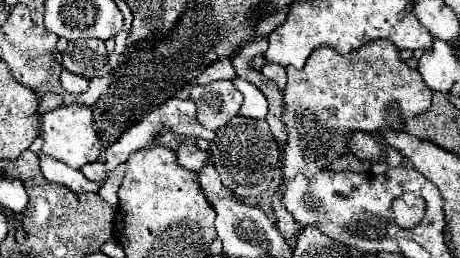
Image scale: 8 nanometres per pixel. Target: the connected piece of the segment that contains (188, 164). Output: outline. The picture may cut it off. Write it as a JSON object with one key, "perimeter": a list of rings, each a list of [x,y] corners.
{"perimeter":[[[185,140],[179,144],[179,148],[175,150],[175,156],[177,156],[177,164],[181,164],[183,168],[187,170],[201,170],[201,166],[205,166],[205,152],[199,150],[193,142]]]}

